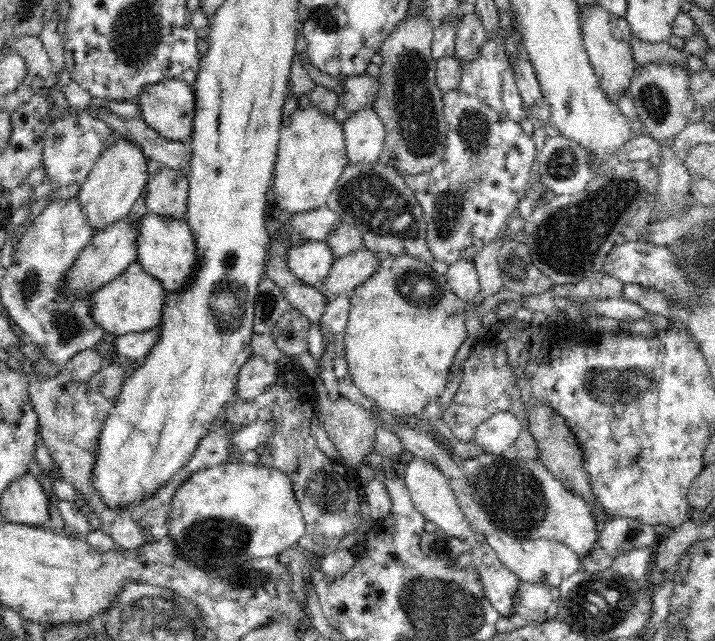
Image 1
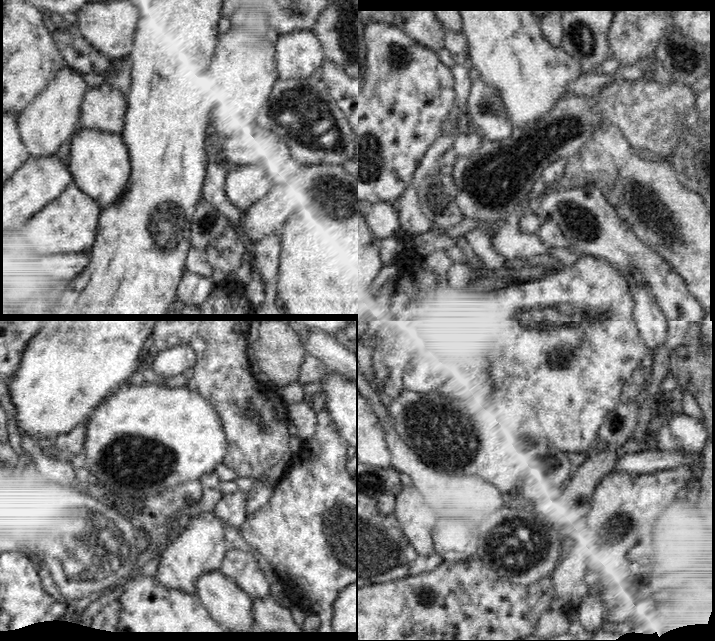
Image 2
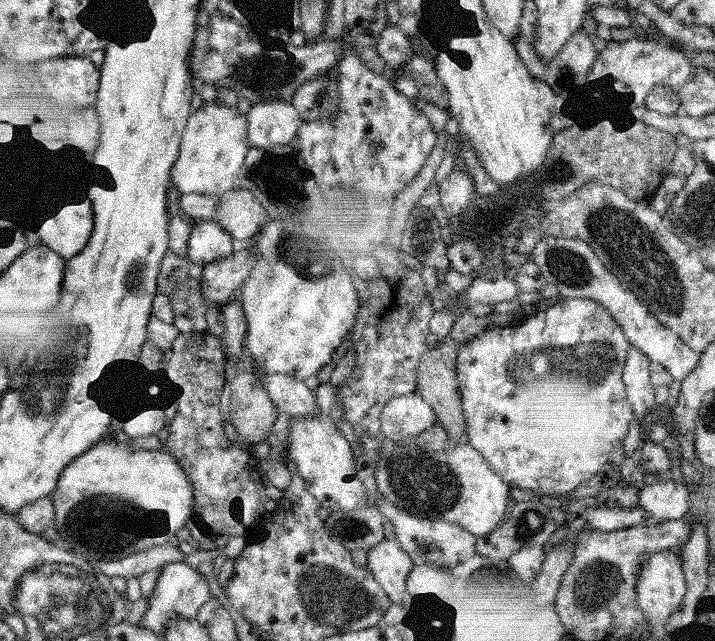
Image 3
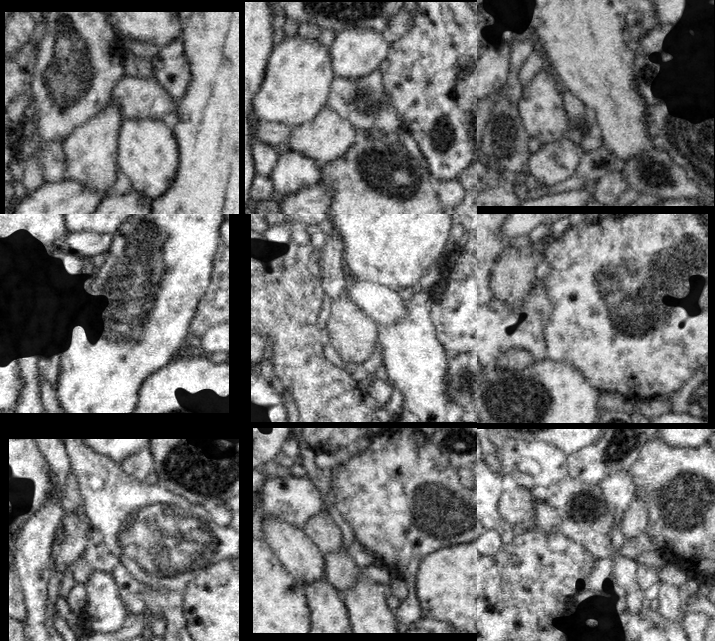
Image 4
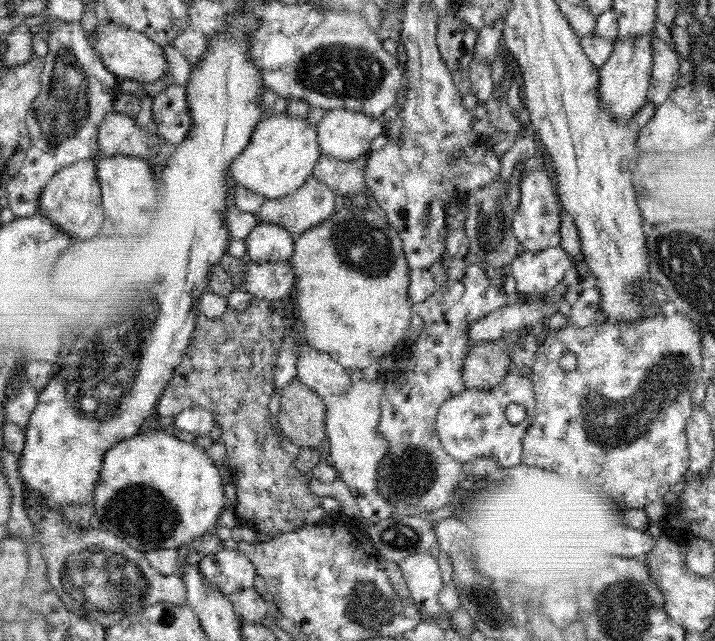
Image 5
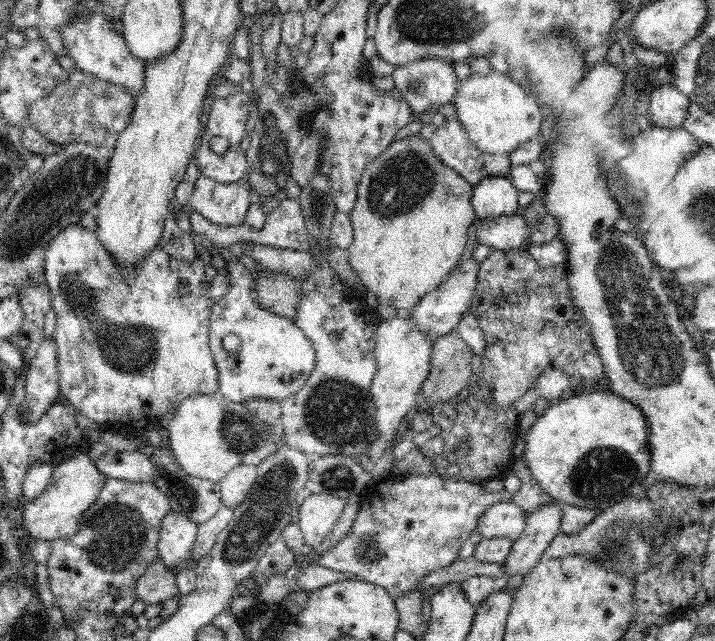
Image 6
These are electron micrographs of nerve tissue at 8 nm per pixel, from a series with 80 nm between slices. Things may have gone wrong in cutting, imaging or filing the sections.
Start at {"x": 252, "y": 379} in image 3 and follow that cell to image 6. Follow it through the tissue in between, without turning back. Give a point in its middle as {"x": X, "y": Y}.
{"x": 450, "y": 361}

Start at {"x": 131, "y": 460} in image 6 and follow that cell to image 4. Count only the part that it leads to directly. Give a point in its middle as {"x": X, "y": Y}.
{"x": 683, "y": 433}

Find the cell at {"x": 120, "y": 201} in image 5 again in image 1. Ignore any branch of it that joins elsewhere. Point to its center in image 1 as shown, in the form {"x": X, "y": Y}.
{"x": 167, "y": 251}

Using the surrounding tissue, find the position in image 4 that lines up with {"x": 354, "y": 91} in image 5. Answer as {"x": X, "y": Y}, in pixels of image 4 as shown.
{"x": 355, "y": 14}

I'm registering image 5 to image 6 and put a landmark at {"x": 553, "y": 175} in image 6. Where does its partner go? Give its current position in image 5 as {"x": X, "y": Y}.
{"x": 206, "y": 219}

